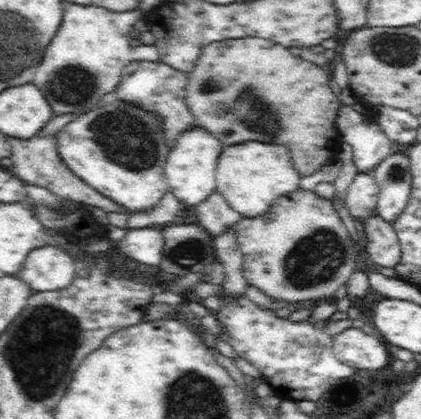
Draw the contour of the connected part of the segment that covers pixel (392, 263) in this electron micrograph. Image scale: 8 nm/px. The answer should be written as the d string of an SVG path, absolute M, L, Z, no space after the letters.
M375 212L363 221L364 253L375 264L395 269L401 258L400 243L393 224Z

